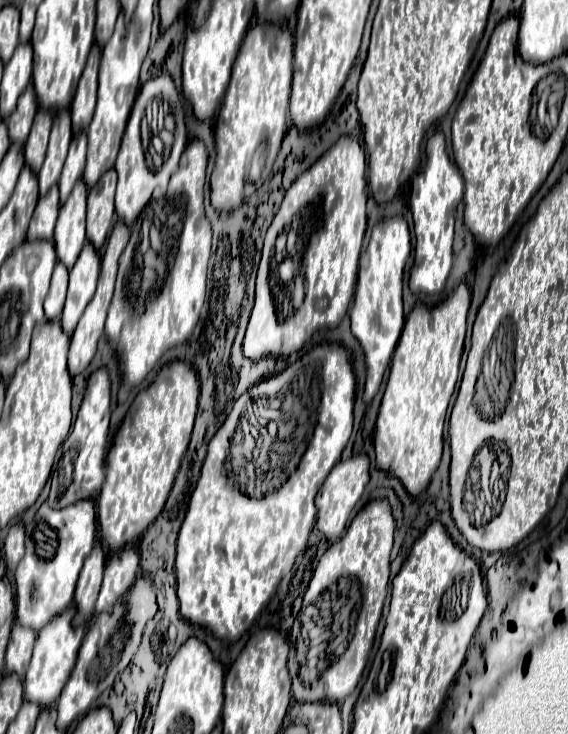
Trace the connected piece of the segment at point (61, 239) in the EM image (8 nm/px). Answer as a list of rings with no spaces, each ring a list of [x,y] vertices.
[[[79,179],[69,199],[59,209],[59,219],[55,225],[55,251],[57,259],[67,267],[73,267],[81,247],[85,245],[85,199],[87,185]]]

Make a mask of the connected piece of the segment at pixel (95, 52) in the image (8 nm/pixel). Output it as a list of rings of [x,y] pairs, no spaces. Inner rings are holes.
[[[93,43],[87,65],[83,69],[83,75],[79,79],[73,103],[71,103],[71,119],[73,119],[73,131],[85,131],[91,123],[93,111],[95,111],[95,99],[97,99],[97,69],[101,59],[101,47]]]

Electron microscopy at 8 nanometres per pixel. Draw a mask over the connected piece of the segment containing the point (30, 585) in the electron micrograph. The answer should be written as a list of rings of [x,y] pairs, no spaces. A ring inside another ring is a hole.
[[[93,499],[75,501],[73,505],[63,507],[59,511],[43,507],[39,509],[39,515],[43,515],[45,521],[49,519],[49,525],[57,531],[59,547],[51,561],[41,563],[41,559],[22,558],[15,572],[16,621],[19,619],[21,625],[31,627],[33,631],[39,631],[45,623],[49,623],[49,619],[53,619],[53,615],[59,615],[73,603],[73,591],[79,571],[83,567],[83,557],[87,557],[93,549],[97,533],[96,507]]]

